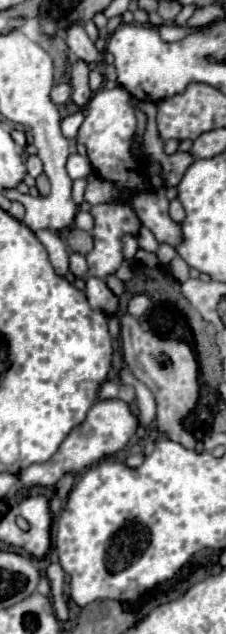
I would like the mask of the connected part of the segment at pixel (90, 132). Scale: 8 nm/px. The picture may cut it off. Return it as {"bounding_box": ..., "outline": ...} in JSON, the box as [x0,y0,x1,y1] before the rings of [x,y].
{"bounding_box":[76,86,144,192],"outline":[[[116,86],[112,90],[100,88],[92,94],[92,98],[88,102],[88,116],[84,118],[84,124],[76,138],[76,142],[86,146],[88,158],[90,158],[94,170],[104,180],[116,182],[124,192],[126,190],[138,192],[144,188],[144,178],[140,174],[140,162],[134,160],[134,156],[130,154],[134,130],[136,130],[136,116],[134,116],[134,108],[130,104],[130,94],[120,86]]]}

